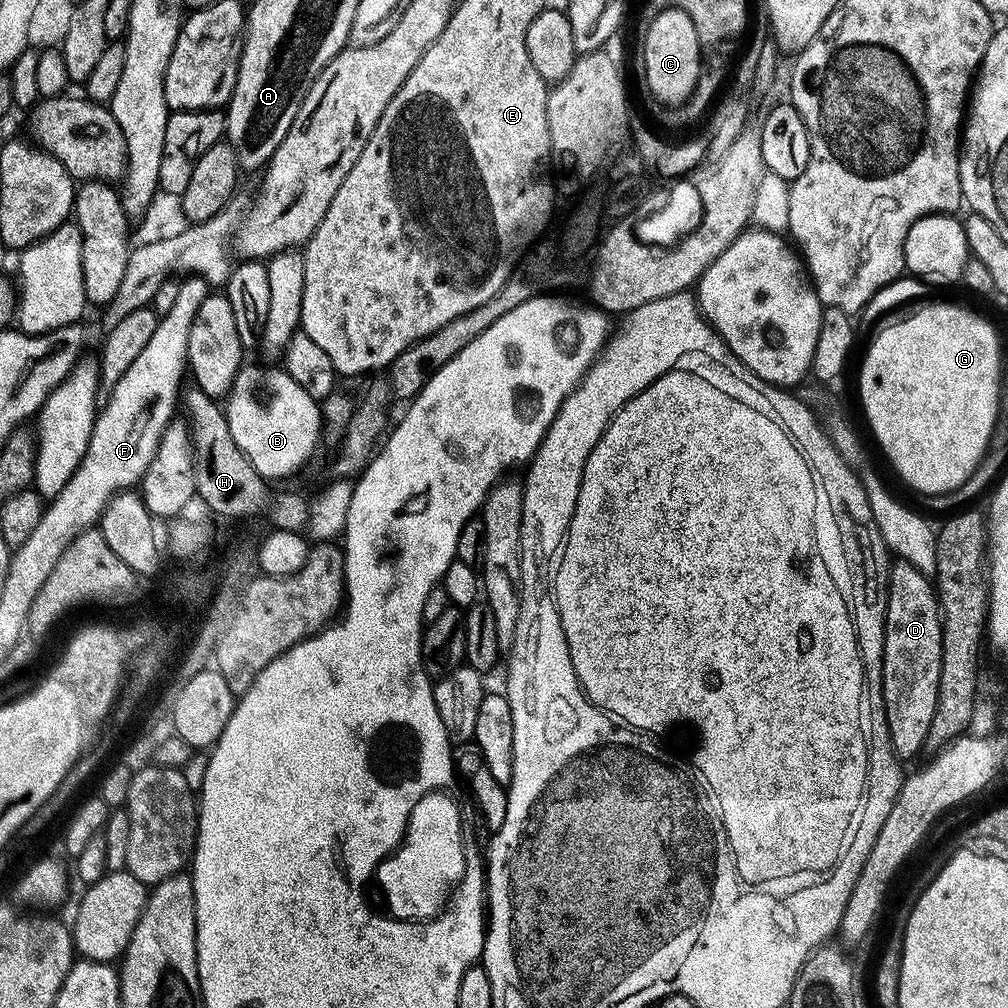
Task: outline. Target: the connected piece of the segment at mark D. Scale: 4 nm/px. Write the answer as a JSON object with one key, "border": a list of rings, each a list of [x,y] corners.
{"border":[[[896,560],[888,569],[882,676],[878,681],[882,684],[890,742],[901,762],[909,762],[925,751],[926,734],[930,734],[930,722],[934,722],[934,710],[938,706],[943,633],[940,598],[933,581],[914,570],[910,562]]]}

